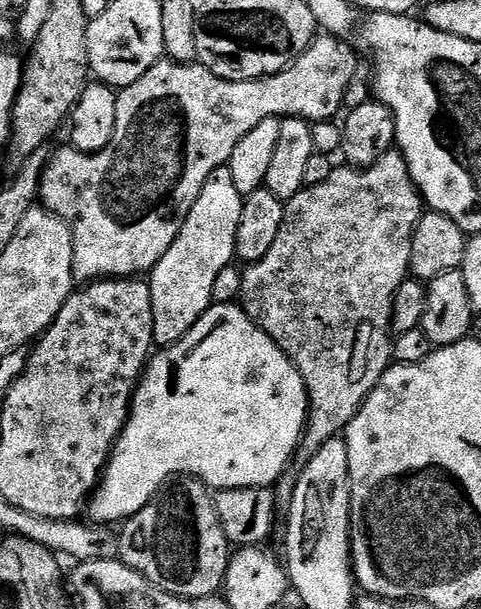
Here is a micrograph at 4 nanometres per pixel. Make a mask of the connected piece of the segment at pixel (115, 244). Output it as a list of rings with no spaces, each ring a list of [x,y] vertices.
[[[319,36],[296,62],[292,62],[281,72],[268,74],[266,78],[248,82],[230,82],[224,78],[218,78],[201,64],[164,60],[158,62],[153,68],[149,68],[149,72],[145,72],[145,76],[141,76],[141,80],[122,87],[118,91],[117,128],[113,132],[113,140],[109,140],[107,147],[96,154],[86,154],[76,150],[70,144],[64,145],[64,150],[50,157],[48,166],[44,170],[42,184],[39,186],[39,202],[58,218],[65,220],[68,224],[73,224],[73,276],[76,283],[90,284],[105,278],[133,278],[146,275],[151,271],[159,263],[161,256],[165,256],[165,252],[169,252],[173,240],[177,240],[193,204],[197,204],[197,196],[201,196],[201,188],[205,188],[205,180],[209,180],[209,176],[213,176],[213,172],[217,172],[217,168],[227,165],[229,156],[233,156],[233,148],[237,148],[237,144],[241,144],[242,138],[247,133],[253,132],[253,128],[257,128],[257,124],[261,124],[261,120],[270,118],[280,120],[304,118],[305,121],[312,124],[334,119],[335,113],[344,109],[345,92],[360,69],[358,56],[360,57],[356,47],[350,41],[338,36]]]

